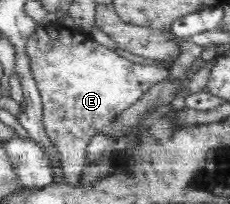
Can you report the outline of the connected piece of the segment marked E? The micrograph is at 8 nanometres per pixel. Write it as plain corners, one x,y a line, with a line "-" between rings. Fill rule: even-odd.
57,22
39,25
34,34
28,38
25,48
32,71
32,79
36,81
43,106
42,124
47,138
59,154
59,165
63,172
63,182
68,185
80,184
82,170
88,166
86,162
86,146
88,142
105,130
121,112
141,100
152,86
168,76
168,69
152,64
137,64
122,57
114,49
96,43
89,35
77,28
66,28

